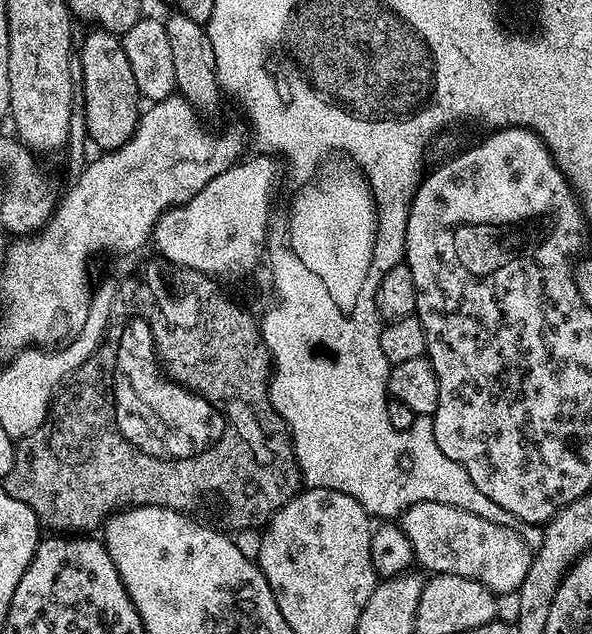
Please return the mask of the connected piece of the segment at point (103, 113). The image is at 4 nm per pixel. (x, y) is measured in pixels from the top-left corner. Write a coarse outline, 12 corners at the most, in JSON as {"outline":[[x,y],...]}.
{"outline":[[121,36],[80,41],[85,128],[102,153],[137,132],[143,97]]}

